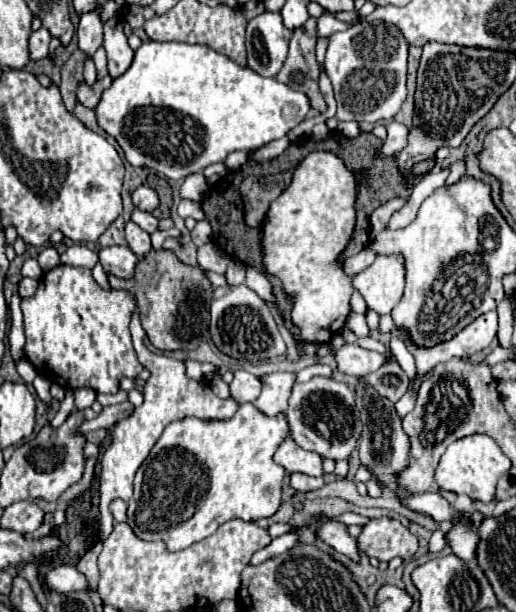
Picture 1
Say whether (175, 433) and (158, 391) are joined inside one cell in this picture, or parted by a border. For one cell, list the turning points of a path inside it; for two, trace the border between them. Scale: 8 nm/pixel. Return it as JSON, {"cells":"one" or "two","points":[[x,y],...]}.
{"cells":"two","points":[[137,472],[142,462],[148,457],[152,448],[164,433],[168,424],[187,417],[203,418],[207,421],[217,419],[228,420]]}

